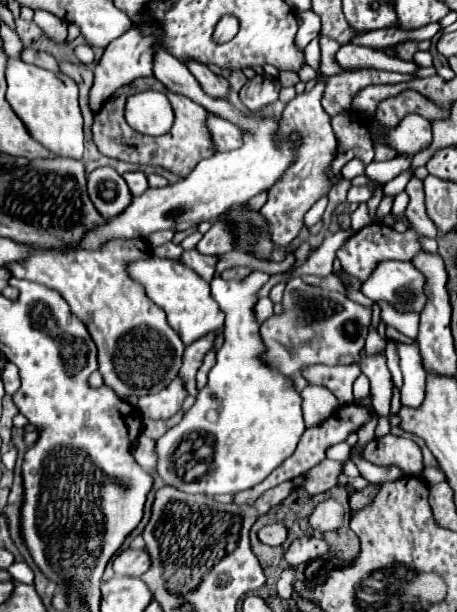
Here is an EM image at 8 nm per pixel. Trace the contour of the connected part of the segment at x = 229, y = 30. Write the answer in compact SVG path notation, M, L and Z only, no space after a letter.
M224 15L224 19L220 19L220 23L216 25L214 39L216 41L230 41L236 33L238 33L238 19L234 19L232 15Z

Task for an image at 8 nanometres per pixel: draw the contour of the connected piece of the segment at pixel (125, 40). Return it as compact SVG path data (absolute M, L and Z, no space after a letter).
M132 27L128 33L124 33L122 37L118 37L116 41L112 41L106 47L100 63L94 69L94 85L92 85L90 95L88 95L88 105L90 105L92 113L102 109L102 103L106 103L106 99L110 99L110 95L114 91L118 91L120 87L132 83L134 79L152 75L154 45L156 45L156 39L144 37L144 35L140 35L140 31L134 31L134 27Z

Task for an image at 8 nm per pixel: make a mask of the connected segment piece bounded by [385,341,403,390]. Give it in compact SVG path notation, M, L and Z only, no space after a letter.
M387 341L386 351L387 366L392 375L393 383L400 390L403 385L403 376L399 366L399 356L396 345L392 341Z

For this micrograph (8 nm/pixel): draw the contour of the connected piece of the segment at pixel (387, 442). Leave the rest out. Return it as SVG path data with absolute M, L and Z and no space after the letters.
M394 435L372 439L364 447L364 459L378 466L398 467L404 475L416 475L424 469L420 447L410 439Z

